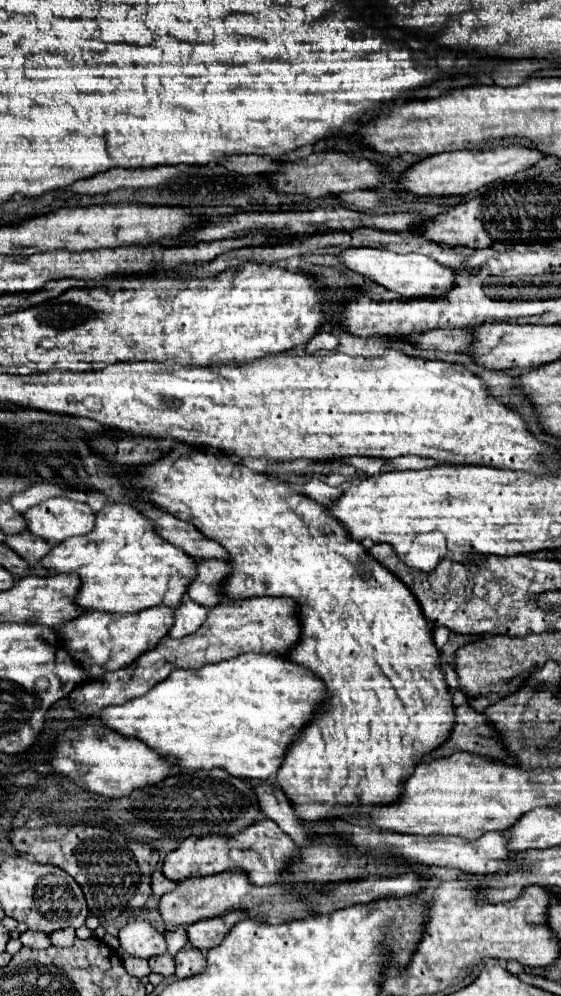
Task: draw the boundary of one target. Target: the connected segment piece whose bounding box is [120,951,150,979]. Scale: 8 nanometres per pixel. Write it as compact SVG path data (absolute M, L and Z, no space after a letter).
M120 951L120 957L124 961L124 967L130 975L134 977L146 977L150 975L150 967L148 967L148 961L142 961L142 959L136 959L136 957L130 957L126 951Z

